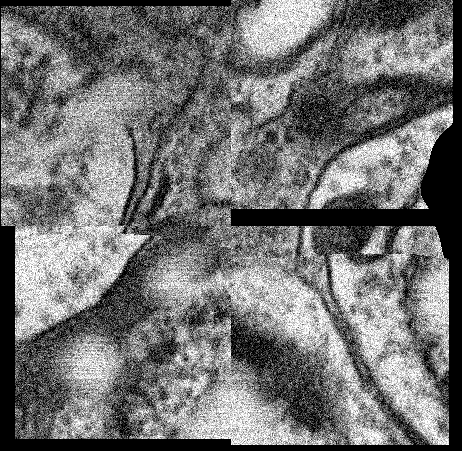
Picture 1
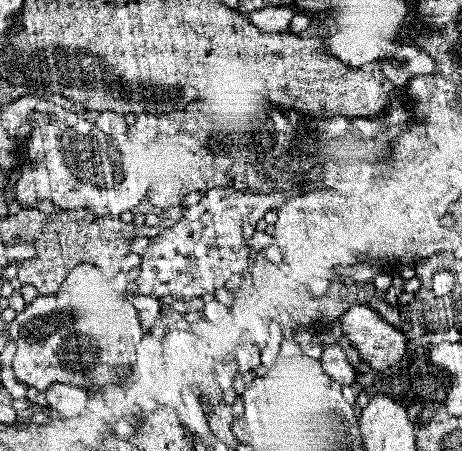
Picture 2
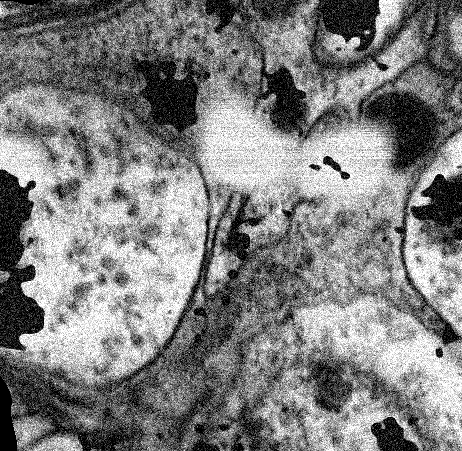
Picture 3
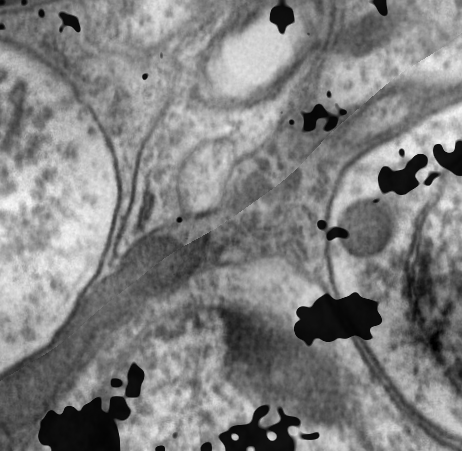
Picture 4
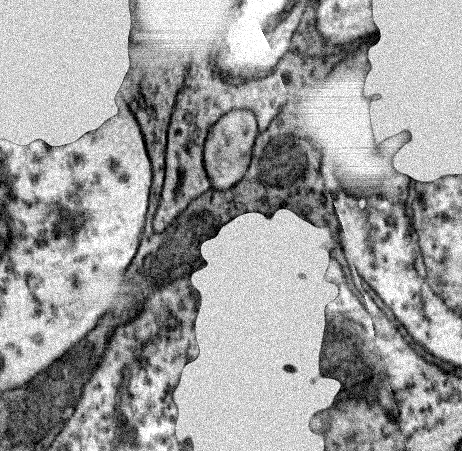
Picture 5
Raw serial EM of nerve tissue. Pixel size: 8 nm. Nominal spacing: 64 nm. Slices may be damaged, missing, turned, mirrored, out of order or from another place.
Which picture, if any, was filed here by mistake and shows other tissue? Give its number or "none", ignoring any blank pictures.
2

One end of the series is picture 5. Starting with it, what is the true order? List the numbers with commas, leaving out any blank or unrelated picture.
5, 4, 1, 3

